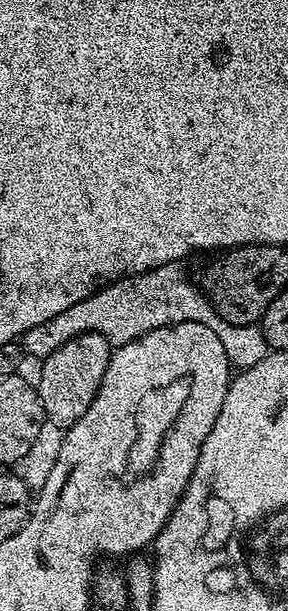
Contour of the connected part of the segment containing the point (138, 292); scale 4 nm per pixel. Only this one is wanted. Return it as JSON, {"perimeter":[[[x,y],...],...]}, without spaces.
{"perimeter":[[[180,263],[164,264],[155,270],[144,272],[138,276],[127,276],[123,280],[106,283],[87,298],[83,298],[83,302],[75,302],[75,306],[67,306],[67,310],[63,310],[63,314],[55,314],[55,318],[47,318],[47,322],[39,322],[39,326],[31,326],[31,330],[24,332],[19,338],[24,355],[26,357],[34,356],[34,361],[37,362],[46,360],[48,356],[55,354],[55,350],[59,350],[59,346],[63,346],[63,342],[71,342],[71,338],[88,332],[94,332],[103,338],[107,338],[107,342],[111,346],[120,346],[147,334],[151,330],[159,330],[168,324],[199,322],[203,326],[215,330],[215,338],[219,338],[229,363],[234,369],[244,370],[255,366],[255,362],[263,362],[263,358],[269,355],[271,351],[263,330],[257,324],[232,324],[227,322],[214,310],[208,295],[198,285],[197,289],[189,281],[188,274],[181,267]]]}

